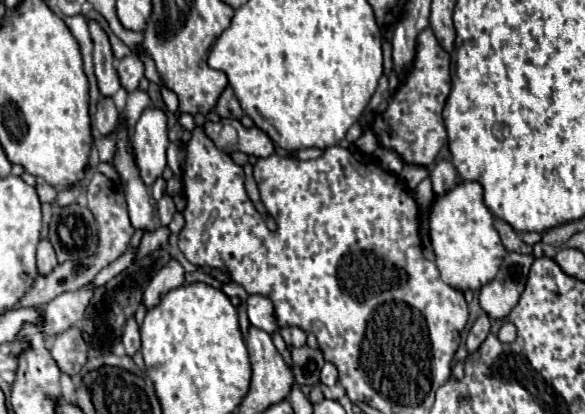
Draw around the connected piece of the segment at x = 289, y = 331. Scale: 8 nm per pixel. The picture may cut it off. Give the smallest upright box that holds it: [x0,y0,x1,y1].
[280,326,306,346]

